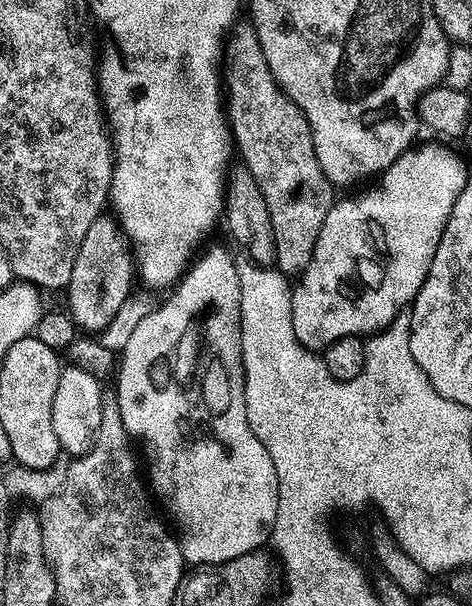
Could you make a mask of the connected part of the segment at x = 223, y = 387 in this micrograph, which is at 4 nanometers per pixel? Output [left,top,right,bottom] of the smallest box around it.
[116,248,278,567]

